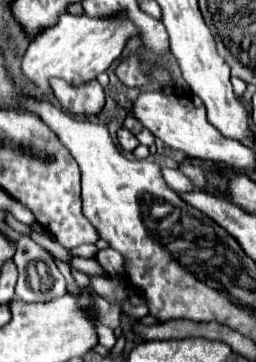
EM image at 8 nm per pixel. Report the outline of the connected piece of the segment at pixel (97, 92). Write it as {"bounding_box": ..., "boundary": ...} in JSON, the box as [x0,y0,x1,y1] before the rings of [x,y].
{"bounding_box":[50,80,106,118],"boundary":[[[50,80],[50,84],[60,106],[76,118],[98,116],[106,104],[104,90],[98,80],[80,86],[70,86],[64,80]]]}

